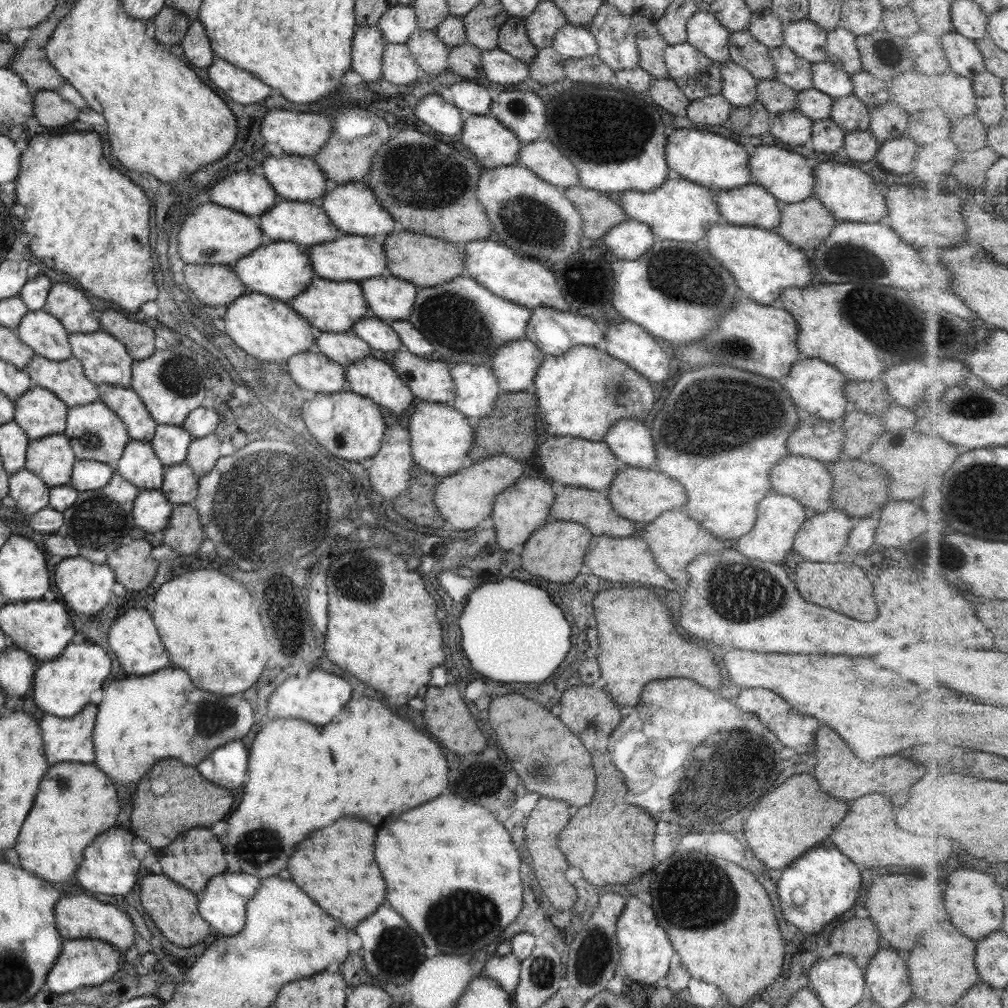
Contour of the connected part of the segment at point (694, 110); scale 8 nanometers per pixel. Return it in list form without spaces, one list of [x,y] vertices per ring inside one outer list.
[[[720,94],[691,100],[686,108],[686,116],[695,124],[725,125],[733,106]]]

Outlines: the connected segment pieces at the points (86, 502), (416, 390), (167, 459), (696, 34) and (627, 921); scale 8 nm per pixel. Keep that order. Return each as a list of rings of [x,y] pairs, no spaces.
[[[113,470],[109,482],[103,488],[97,488],[94,492],[78,493],[73,504],[62,512],[62,516],[63,524],[67,526],[66,536],[72,538],[79,548],[83,548],[79,550],[82,556],[83,552],[91,552],[91,556],[101,556],[105,559],[112,550],[121,545],[121,538],[127,536],[133,526],[131,514],[138,492],[131,482],[127,482]]]
[[[402,348],[394,352],[389,364],[414,397],[441,404],[455,397],[455,382],[443,362],[429,362]]]
[[[157,424],[150,441],[153,454],[164,467],[183,463],[192,436],[181,426]]]
[[[703,7],[695,11],[685,24],[686,43],[716,63],[730,60],[729,31]]]
[[[634,896],[627,897],[616,923],[616,934],[619,966],[629,980],[649,985],[665,976],[669,961],[675,958],[676,953],[663,928],[657,926],[655,915],[649,906]]]

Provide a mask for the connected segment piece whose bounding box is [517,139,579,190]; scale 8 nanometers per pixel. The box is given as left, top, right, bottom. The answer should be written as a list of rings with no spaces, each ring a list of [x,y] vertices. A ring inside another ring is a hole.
[[[540,139],[522,143],[517,156],[518,164],[528,168],[553,187],[561,186],[565,190],[579,184],[575,166],[565,156],[561,156],[561,152],[557,152],[557,148],[549,142],[541,142]]]

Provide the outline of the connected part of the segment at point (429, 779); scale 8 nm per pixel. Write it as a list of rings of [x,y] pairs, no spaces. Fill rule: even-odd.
[[[361,698],[347,702],[337,716],[323,726],[323,748],[331,752],[331,768],[339,774],[339,804],[343,804],[343,816],[355,816],[373,828],[383,828],[397,820],[399,812],[433,800],[447,786],[447,764],[435,742],[423,736],[413,724],[393,716],[383,704]]]

